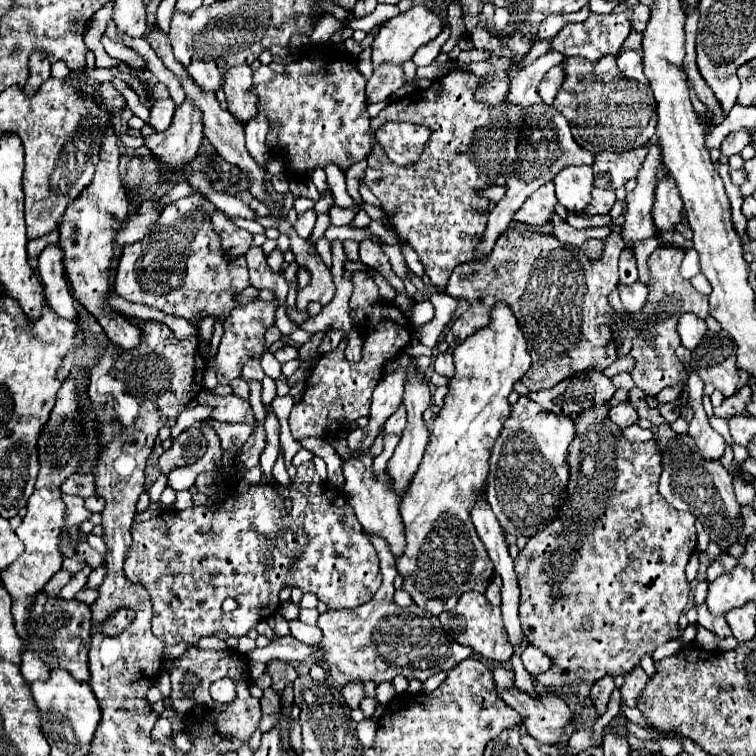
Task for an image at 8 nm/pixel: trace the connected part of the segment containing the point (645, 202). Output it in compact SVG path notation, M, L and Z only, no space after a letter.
M651 144L647 162L637 174L637 186L627 194L627 214L621 226L621 238L625 250L633 250L635 242L655 236L655 226L651 226L651 202L655 200L655 166L659 166L659 146Z

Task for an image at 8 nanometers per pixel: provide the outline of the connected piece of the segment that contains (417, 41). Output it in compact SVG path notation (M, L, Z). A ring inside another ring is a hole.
M423 4L413 6L411 10L401 12L395 18L387 20L385 26L379 30L379 34L373 40L373 64L375 66L379 62L395 62L395 64L401 64L405 60L411 60L413 54L417 52L417 48L421 48L423 44L427 44L429 40L433 40L435 36L439 36L441 30L443 30L443 22L441 22L439 12L429 10Z

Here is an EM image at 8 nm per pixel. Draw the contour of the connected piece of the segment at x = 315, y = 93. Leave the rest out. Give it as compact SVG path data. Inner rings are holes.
M313 48L309 56L303 56L297 62L285 64L285 72L279 72L273 80L267 84L259 86L253 90L253 94L259 98L257 110L259 114L267 116L269 128L277 130L277 150L273 150L275 158L279 158L287 170L287 174L293 176L307 176L307 170L319 166L325 168L327 164L337 164L343 172L347 172L353 164L365 160L373 144L381 144L389 160L397 166L411 166L415 164L423 148L429 140L429 130L423 126L415 124L393 124L391 130L373 130L369 126L369 112L367 112L367 96L365 96L365 76L357 70L357 60L355 58L343 58L341 52L331 52L331 58L323 58L323 54Z

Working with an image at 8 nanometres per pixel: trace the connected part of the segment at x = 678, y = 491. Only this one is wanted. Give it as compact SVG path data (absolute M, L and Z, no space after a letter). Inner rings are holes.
M661 424L655 438L661 454L663 472L659 478L659 494L677 510L687 510L705 526L705 532L725 552L727 546L741 542L735 522L739 516L739 502L731 488L731 476L719 460L707 460L689 434L677 434L671 426Z

